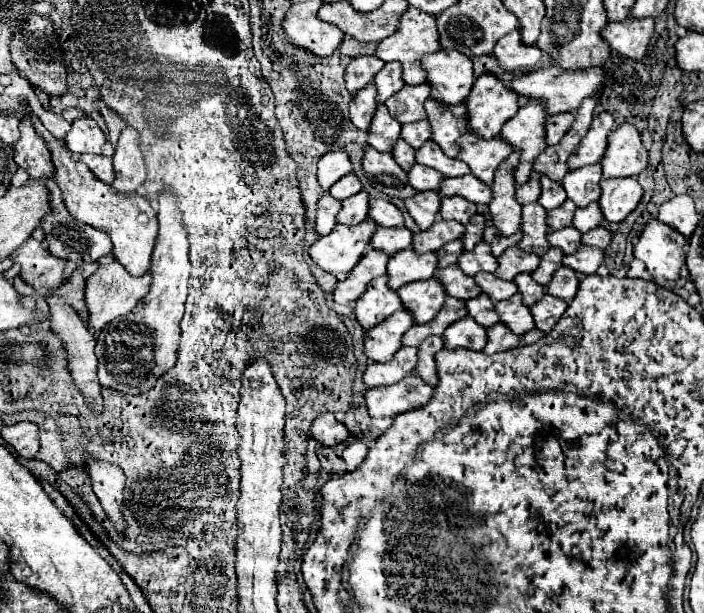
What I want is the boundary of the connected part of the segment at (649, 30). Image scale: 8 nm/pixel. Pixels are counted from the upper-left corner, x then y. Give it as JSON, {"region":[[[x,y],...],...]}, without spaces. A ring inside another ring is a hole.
{"region":[[[631,19],[621,23],[607,23],[601,37],[617,51],[621,57],[641,61],[647,53],[649,39],[653,35],[653,19]]]}

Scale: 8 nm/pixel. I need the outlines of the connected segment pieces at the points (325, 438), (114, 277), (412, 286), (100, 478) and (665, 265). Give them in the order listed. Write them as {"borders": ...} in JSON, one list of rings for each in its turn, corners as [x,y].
{"borders":[[[[321,413],[315,417],[315,421],[311,425],[311,437],[315,441],[319,441],[321,445],[333,447],[333,445],[343,443],[349,437],[349,431],[339,421],[339,417],[335,417],[333,413]]],[[[119,261],[113,263],[83,263],[81,266],[83,277],[87,279],[87,289],[85,289],[85,305],[89,311],[89,319],[87,325],[93,331],[99,331],[103,325],[107,325],[109,321],[113,321],[115,317],[127,315],[141,297],[145,297],[145,293],[149,291],[149,281],[151,281],[151,273],[145,273],[141,277],[131,277],[121,265]]],[[[433,279],[409,283],[397,289],[397,295],[401,297],[401,303],[405,305],[405,309],[413,313],[413,319],[419,325],[429,323],[437,315],[437,311],[441,309],[447,297],[441,283]]],[[[89,461],[87,473],[91,477],[93,493],[99,497],[107,519],[115,525],[119,535],[125,535],[125,519],[121,513],[125,475],[117,465],[105,461]]],[[[653,219],[639,235],[639,243],[633,247],[633,255],[641,259],[653,277],[675,281],[679,269],[685,265],[685,239],[673,227]]]]}

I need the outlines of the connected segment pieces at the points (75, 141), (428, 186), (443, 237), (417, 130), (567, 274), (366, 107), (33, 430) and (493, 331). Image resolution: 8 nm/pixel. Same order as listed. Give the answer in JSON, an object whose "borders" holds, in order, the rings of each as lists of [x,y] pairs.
{"borders":[[[[89,117],[75,119],[71,131],[65,135],[65,145],[71,153],[95,153],[101,155],[105,145],[105,133]]],[[[415,163],[413,169],[409,169],[407,173],[409,177],[409,185],[415,189],[415,191],[435,191],[443,179],[441,173],[437,173],[435,169],[429,169],[425,165],[419,165]]],[[[437,219],[427,231],[421,231],[413,237],[413,249],[417,253],[427,253],[427,251],[439,251],[445,243],[461,237],[465,231],[465,225],[457,221],[445,221]]],[[[427,121],[401,125],[401,139],[405,139],[413,149],[419,149],[431,137],[431,127]]],[[[561,267],[557,269],[557,273],[553,273],[553,281],[549,281],[549,285],[545,285],[545,291],[553,297],[559,297],[563,301],[571,301],[575,297],[579,289],[579,281],[577,275],[573,273],[573,269],[569,267]]],[[[369,83],[365,89],[359,89],[357,95],[353,95],[353,101],[349,105],[349,119],[361,131],[369,129],[371,117],[373,117],[375,109],[377,109],[375,97],[377,97],[377,91],[375,91],[373,83]]],[[[17,423],[1,429],[1,437],[23,457],[33,459],[39,451],[39,427],[33,423]]],[[[497,323],[497,325],[487,329],[487,345],[485,345],[483,353],[493,355],[493,353],[499,353],[499,351],[515,349],[515,347],[521,347],[525,343],[535,343],[541,337],[543,337],[543,333],[539,329],[531,329],[527,335],[515,335],[505,325]]]]}

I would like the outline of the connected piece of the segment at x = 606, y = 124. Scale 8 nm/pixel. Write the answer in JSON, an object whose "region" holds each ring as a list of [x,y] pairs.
{"region":[[[599,113],[593,117],[587,135],[581,139],[581,143],[577,145],[577,151],[573,155],[569,155],[569,169],[579,169],[583,165],[591,165],[591,163],[599,163],[599,159],[605,153],[605,145],[607,145],[607,137],[609,133],[615,129],[615,117],[609,113]]]}

